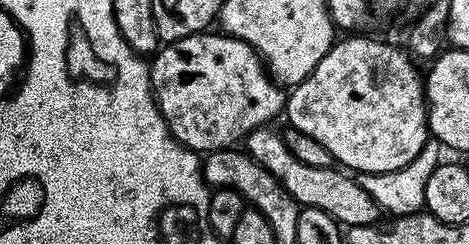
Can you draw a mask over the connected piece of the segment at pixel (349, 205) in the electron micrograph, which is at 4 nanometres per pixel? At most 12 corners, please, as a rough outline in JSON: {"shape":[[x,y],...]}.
{"shape":[[272,126],[260,128],[260,164],[301,207],[348,228],[382,209],[336,166],[298,162]]}

